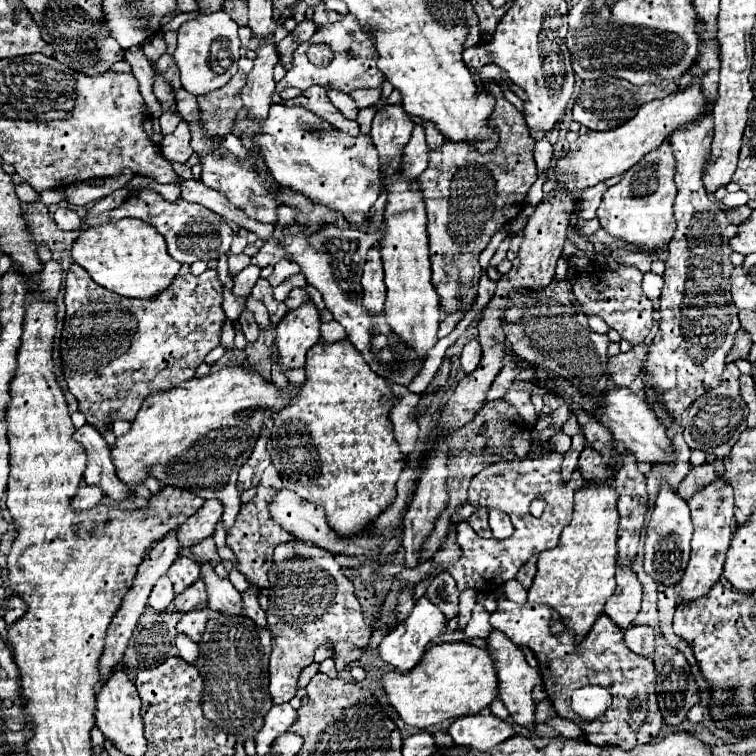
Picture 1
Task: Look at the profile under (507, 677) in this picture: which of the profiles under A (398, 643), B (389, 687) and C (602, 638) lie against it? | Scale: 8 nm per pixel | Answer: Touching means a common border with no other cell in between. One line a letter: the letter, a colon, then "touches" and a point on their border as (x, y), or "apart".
A: apart
B: touches (495, 670)
C: touches (507, 636)

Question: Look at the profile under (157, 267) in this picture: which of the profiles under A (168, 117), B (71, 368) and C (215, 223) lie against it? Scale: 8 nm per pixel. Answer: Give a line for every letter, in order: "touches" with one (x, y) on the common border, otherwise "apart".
A: apart
B: touches (118, 293)
C: touches (147, 223)

